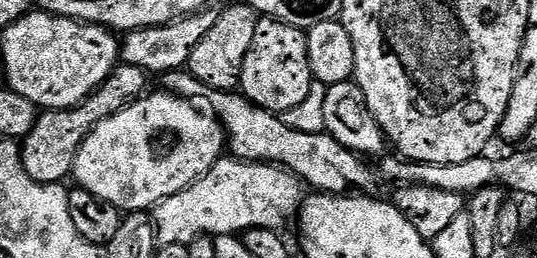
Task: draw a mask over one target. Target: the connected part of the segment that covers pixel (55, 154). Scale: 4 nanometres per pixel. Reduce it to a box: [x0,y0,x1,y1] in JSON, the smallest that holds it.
[20,63,147,185]

